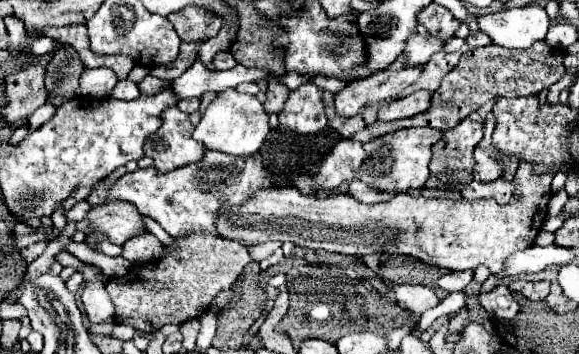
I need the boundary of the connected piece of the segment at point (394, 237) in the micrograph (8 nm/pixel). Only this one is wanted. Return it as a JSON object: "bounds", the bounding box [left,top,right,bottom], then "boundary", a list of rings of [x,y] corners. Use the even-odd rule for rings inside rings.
{"bounds":[217,163,557,273],"boundary":[[[521,163],[519,165],[519,171],[515,175],[515,193],[513,197],[509,199],[507,205],[497,205],[495,199],[473,199],[473,201],[467,201],[467,199],[461,199],[461,201],[447,201],[447,199],[425,199],[425,197],[409,197],[409,195],[397,195],[393,197],[391,201],[387,203],[377,203],[377,205],[365,205],[365,203],[359,203],[357,199],[349,197],[349,195],[329,195],[327,199],[317,199],[317,197],[307,197],[307,195],[301,195],[299,191],[295,191],[293,187],[279,187],[279,189],[259,189],[257,195],[253,195],[253,199],[249,199],[245,205],[241,207],[225,207],[221,209],[221,215],[217,219],[217,231],[219,231],[219,237],[223,239],[231,239],[231,241],[239,241],[241,245],[255,245],[255,243],[265,243],[265,241],[291,241],[299,247],[307,247],[307,249],[319,249],[319,251],[331,251],[331,253],[345,253],[345,255],[369,255],[373,251],[377,253],[397,253],[397,255],[411,255],[415,259],[421,259],[423,263],[429,263],[429,265],[437,265],[437,267],[445,267],[445,269],[451,269],[451,271],[465,271],[465,269],[477,269],[479,265],[487,265],[491,269],[491,273],[499,273],[503,269],[503,263],[505,259],[515,253],[515,251],[525,251],[529,245],[534,243],[534,239],[543,225],[543,219],[547,219],[547,203],[551,199],[551,179],[555,177],[557,171],[547,171],[545,175],[537,175],[533,171],[533,165],[531,163]]]}

